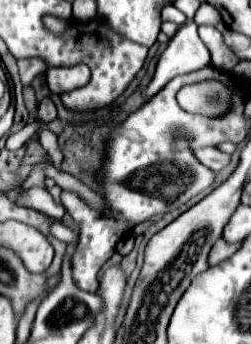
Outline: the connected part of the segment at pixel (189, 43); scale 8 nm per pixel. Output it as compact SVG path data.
M186 22L180 26L174 38L170 38L168 48L162 52L156 74L150 86L144 90L144 96L152 98L160 88L164 88L172 78L188 72L202 70L210 64L210 52L198 36L198 26L194 22Z

